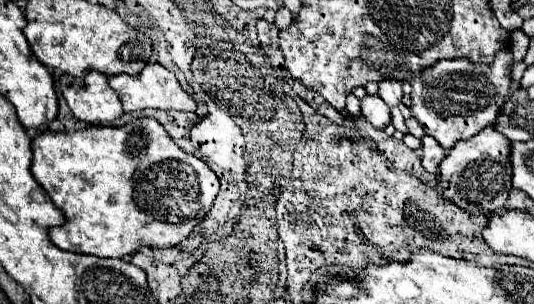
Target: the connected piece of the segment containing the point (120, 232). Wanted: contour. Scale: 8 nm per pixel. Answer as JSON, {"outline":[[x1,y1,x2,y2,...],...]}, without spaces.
{"outline":[[150,117,136,119,136,121,132,121,128,125,122,125,122,127,86,127,86,129,80,129,80,131,64,131,64,133,44,131,44,133,38,133,38,137,32,141,32,151,34,151,34,161,32,161,32,175,34,175,34,179,44,187,44,191,50,195,54,205,58,209,62,209,64,215,66,215,64,225,52,227,48,231,50,239,54,241,56,247,60,247,64,251,72,251,72,253,98,255,98,257,120,257,122,259,126,255,134,255,138,251,138,247,144,247,144,245,146,247,160,247,160,249,176,247,184,239,188,239,188,235,192,233,192,229,196,225,200,225,204,221,204,217,210,211,210,207,212,207,212,203,214,203,214,199,218,195,218,189,220,189,220,181,218,181,216,173,204,161,200,161,198,157,182,151,170,139,166,129,156,119,150,119]]}

